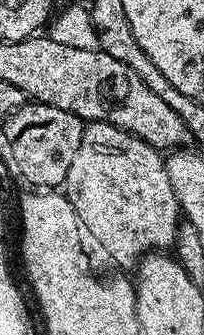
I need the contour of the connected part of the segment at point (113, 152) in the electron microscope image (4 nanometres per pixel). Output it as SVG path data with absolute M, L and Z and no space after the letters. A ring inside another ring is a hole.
M92 121L83 128L64 196L72 203L83 230L110 253L122 268L119 270L133 270L146 254L169 250L175 244L180 210L163 154L120 127Z

